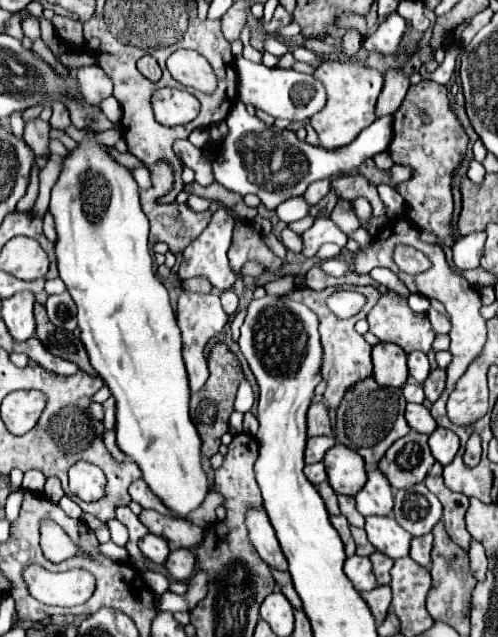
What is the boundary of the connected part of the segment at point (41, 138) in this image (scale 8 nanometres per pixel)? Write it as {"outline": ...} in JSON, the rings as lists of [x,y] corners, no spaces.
{"outline":[[[39,117],[29,119],[25,123],[23,139],[35,151],[37,157],[49,153],[49,147],[47,147],[47,143],[49,143],[49,123],[47,121],[41,121]]]}

